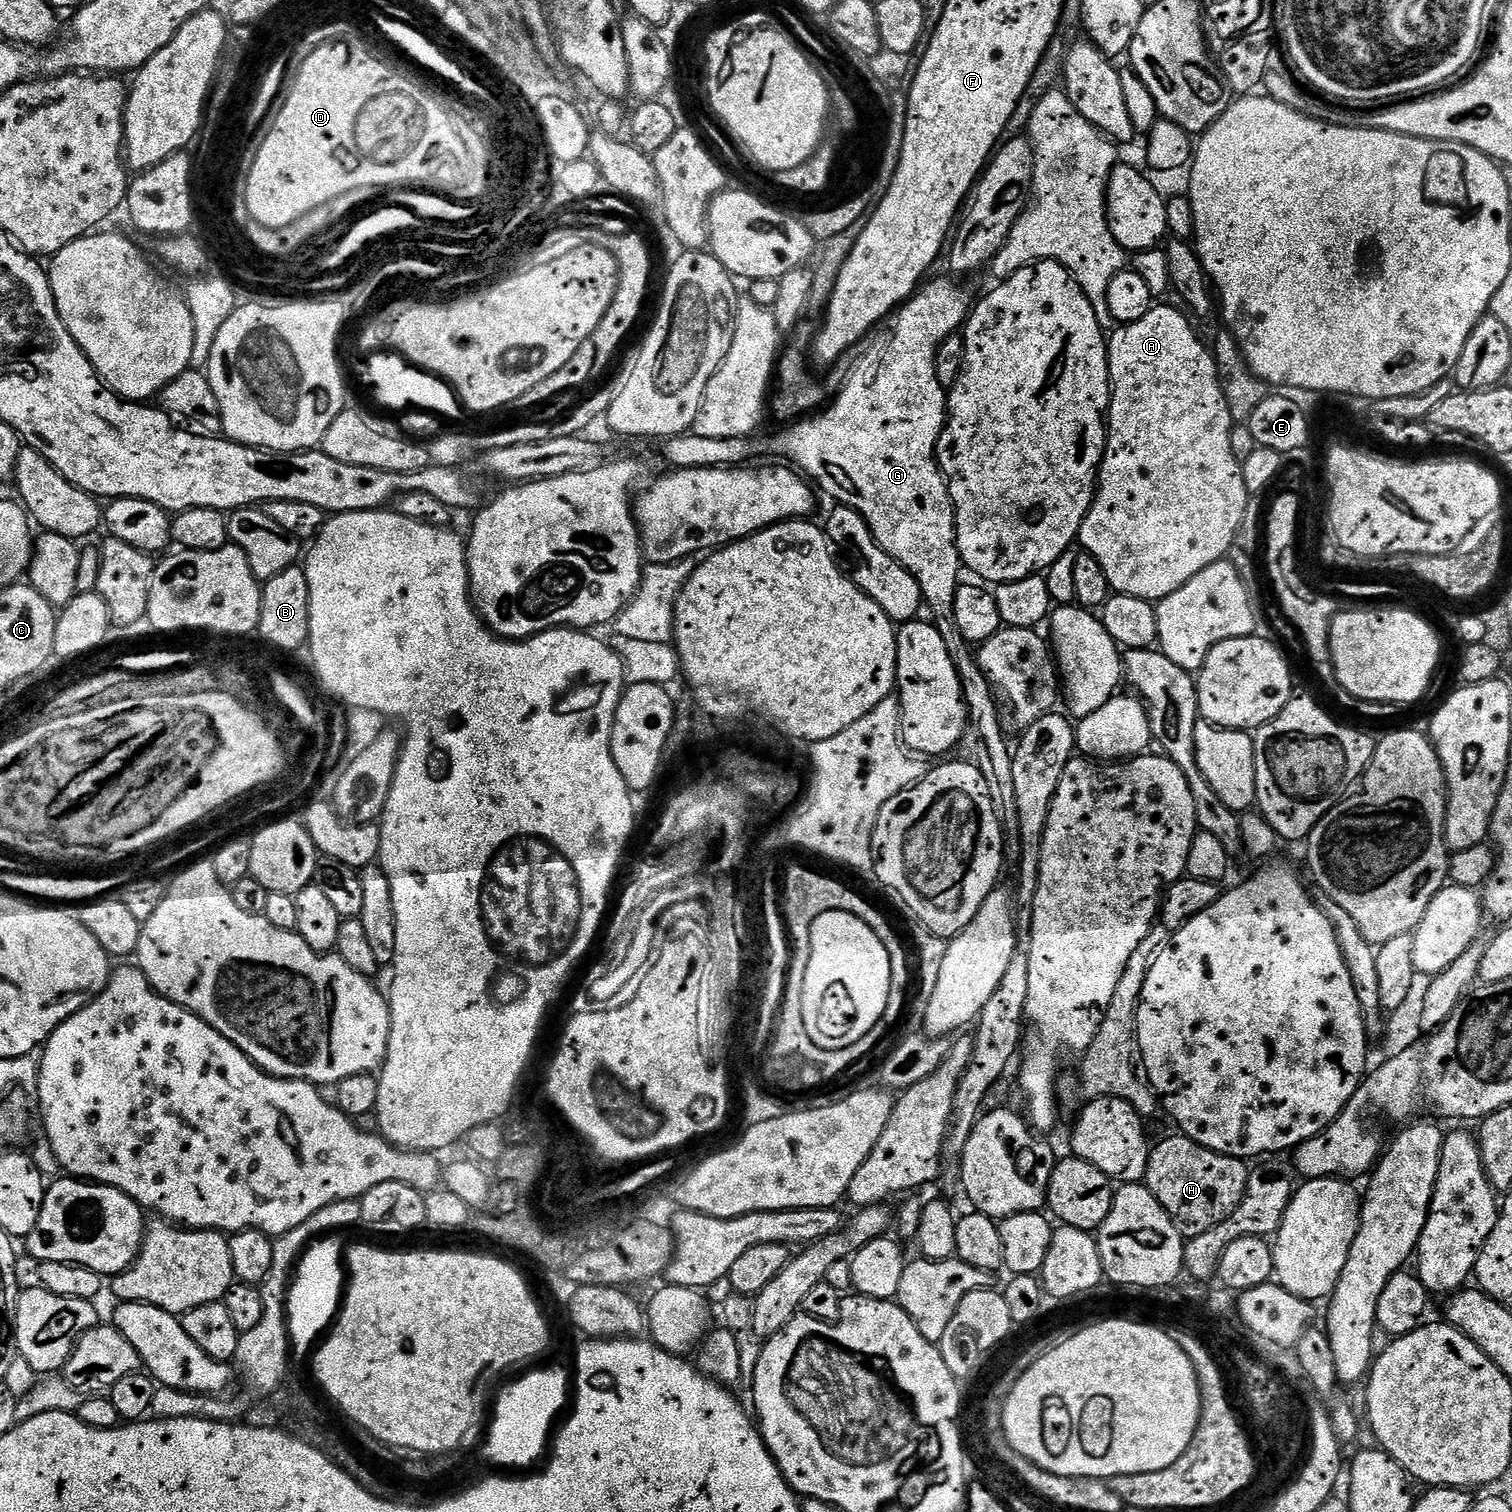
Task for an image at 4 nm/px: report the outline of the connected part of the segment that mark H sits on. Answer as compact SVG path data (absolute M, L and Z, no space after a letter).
M1175 1135L1149 1151L1143 1183L1158 1198L1180 1235L1189 1241L1198 1234L1206 1234L1206 1230L1214 1230L1218 1222L1226 1222L1238 1210L1246 1194L1250 1168L1241 1157L1218 1154L1186 1135Z

